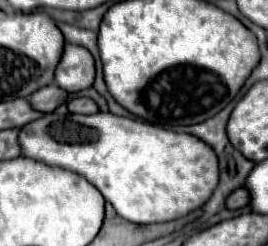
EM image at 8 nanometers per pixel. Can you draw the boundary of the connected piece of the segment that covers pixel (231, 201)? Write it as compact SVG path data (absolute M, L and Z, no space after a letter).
M238 188L236 192L232 192L230 196L228 196L228 200L226 200L226 206L228 208L244 208L244 206L248 206L248 188Z

